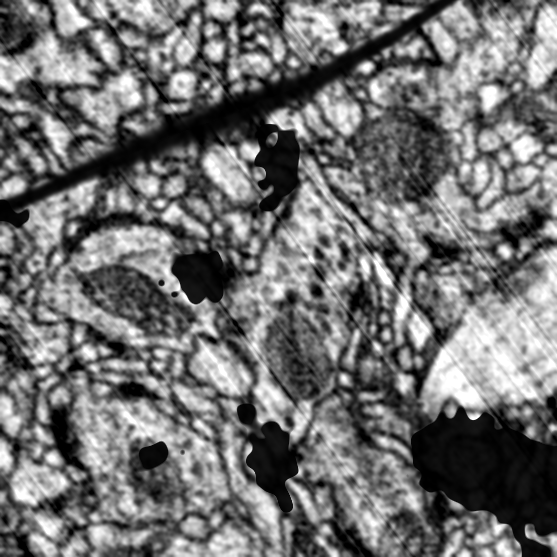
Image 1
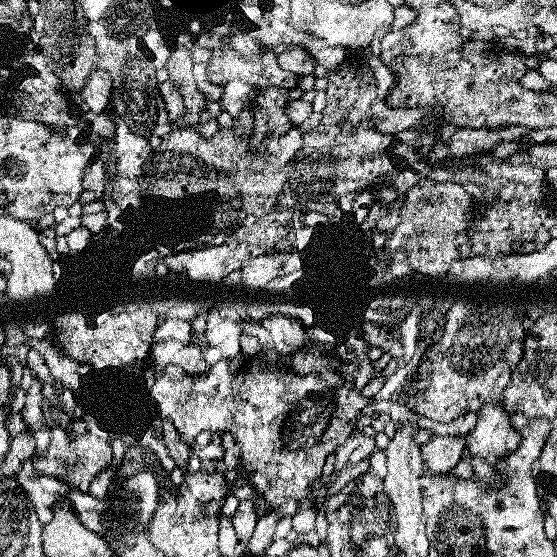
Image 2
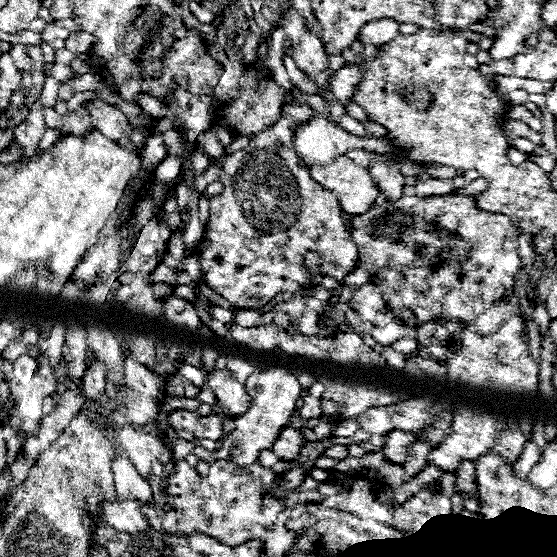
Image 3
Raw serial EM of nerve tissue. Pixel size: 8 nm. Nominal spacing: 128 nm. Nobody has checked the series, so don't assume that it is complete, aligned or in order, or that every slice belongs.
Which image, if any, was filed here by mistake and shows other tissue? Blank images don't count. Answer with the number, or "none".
none

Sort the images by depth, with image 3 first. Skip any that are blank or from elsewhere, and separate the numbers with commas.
3, 1, 2

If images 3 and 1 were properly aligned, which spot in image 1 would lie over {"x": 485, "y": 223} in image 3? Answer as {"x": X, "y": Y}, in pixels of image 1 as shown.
{"x": 74, "y": 310}

